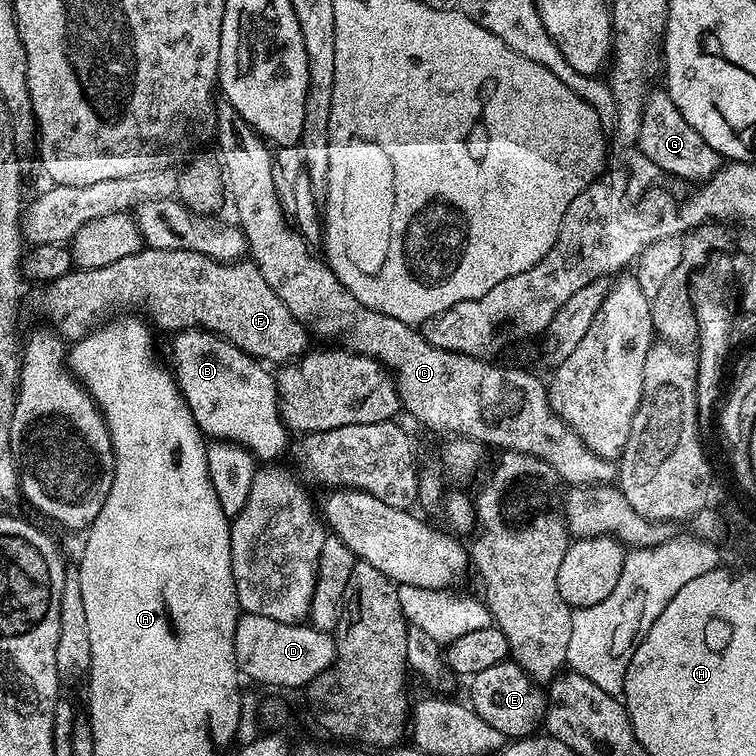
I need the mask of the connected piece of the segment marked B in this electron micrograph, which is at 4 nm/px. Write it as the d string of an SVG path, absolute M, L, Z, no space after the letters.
M185 330L175 333L171 340L170 371L205 437L238 444L248 449L257 461L276 462L288 444L290 432L280 416L275 375L268 373L269 369L255 356L235 348L215 332Z

